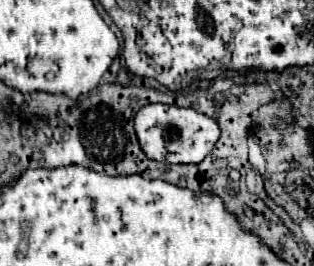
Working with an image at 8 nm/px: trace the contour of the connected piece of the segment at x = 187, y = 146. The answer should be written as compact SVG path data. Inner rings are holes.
M151 103L139 109L135 115L135 131L145 155L149 159L167 163L201 163L219 139L219 125L215 119L191 107L163 103Z

